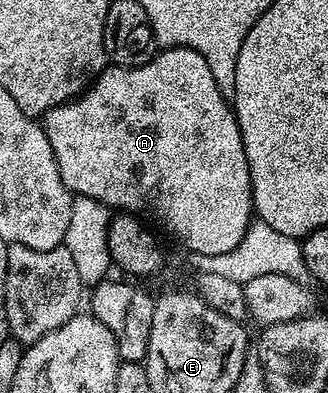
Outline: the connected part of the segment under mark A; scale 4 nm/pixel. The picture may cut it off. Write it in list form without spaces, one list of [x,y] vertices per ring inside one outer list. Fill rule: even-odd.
[[[171,46],[155,53],[144,64],[139,66],[111,65],[94,79],[92,85],[76,98],[70,99],[62,106],[52,108],[44,116],[44,129],[48,136],[48,144],[52,144],[52,152],[56,156],[56,164],[60,168],[60,176],[70,193],[80,197],[91,197],[106,207],[118,212],[138,212],[143,206],[146,210],[154,210],[154,214],[166,225],[170,234],[175,234],[190,254],[219,254],[228,252],[240,244],[244,232],[250,227],[254,197],[250,187],[248,160],[244,156],[244,140],[240,136],[238,122],[227,95],[220,92],[216,84],[216,76],[212,76],[212,68],[208,68],[208,60],[200,56],[200,52],[189,50],[183,46]]]

